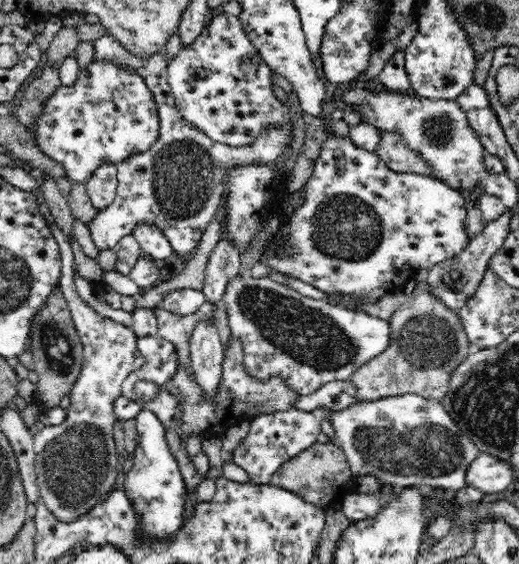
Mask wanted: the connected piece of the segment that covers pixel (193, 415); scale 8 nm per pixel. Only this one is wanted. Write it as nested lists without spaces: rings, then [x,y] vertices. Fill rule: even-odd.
[[[231,336],[223,358],[223,373],[218,385],[216,396],[207,398],[202,387],[198,385],[194,374],[186,373],[186,369],[178,364],[176,372],[162,386],[172,395],[180,395],[184,410],[180,412],[179,434],[181,440],[186,441],[188,436],[198,436],[205,439],[211,436],[222,436],[227,428],[248,419],[250,416],[266,415],[279,411],[293,409],[299,395],[284,381],[282,377],[270,377],[260,381],[244,369],[244,349],[238,338]]]

